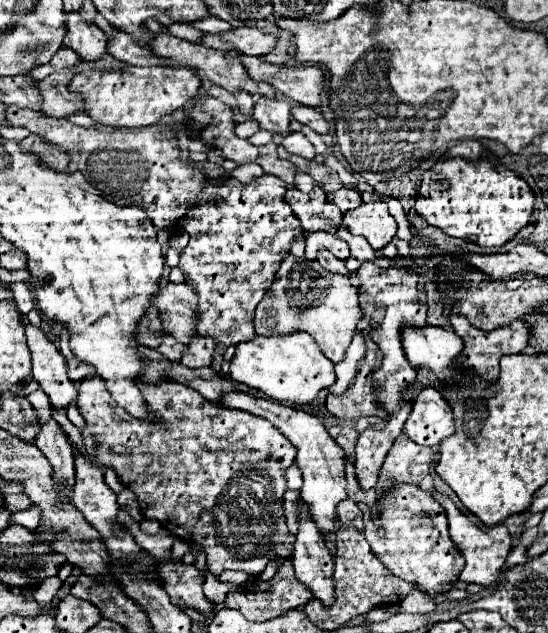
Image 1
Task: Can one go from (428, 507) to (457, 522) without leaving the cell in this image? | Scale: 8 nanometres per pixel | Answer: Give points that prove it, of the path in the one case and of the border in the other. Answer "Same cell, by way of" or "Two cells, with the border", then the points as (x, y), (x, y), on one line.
Two cells, with the border (430, 491), (430, 494), (438, 501), (438, 504), (444, 508), (450, 538), (465, 560), (465, 566), (460, 572), (459, 580)

